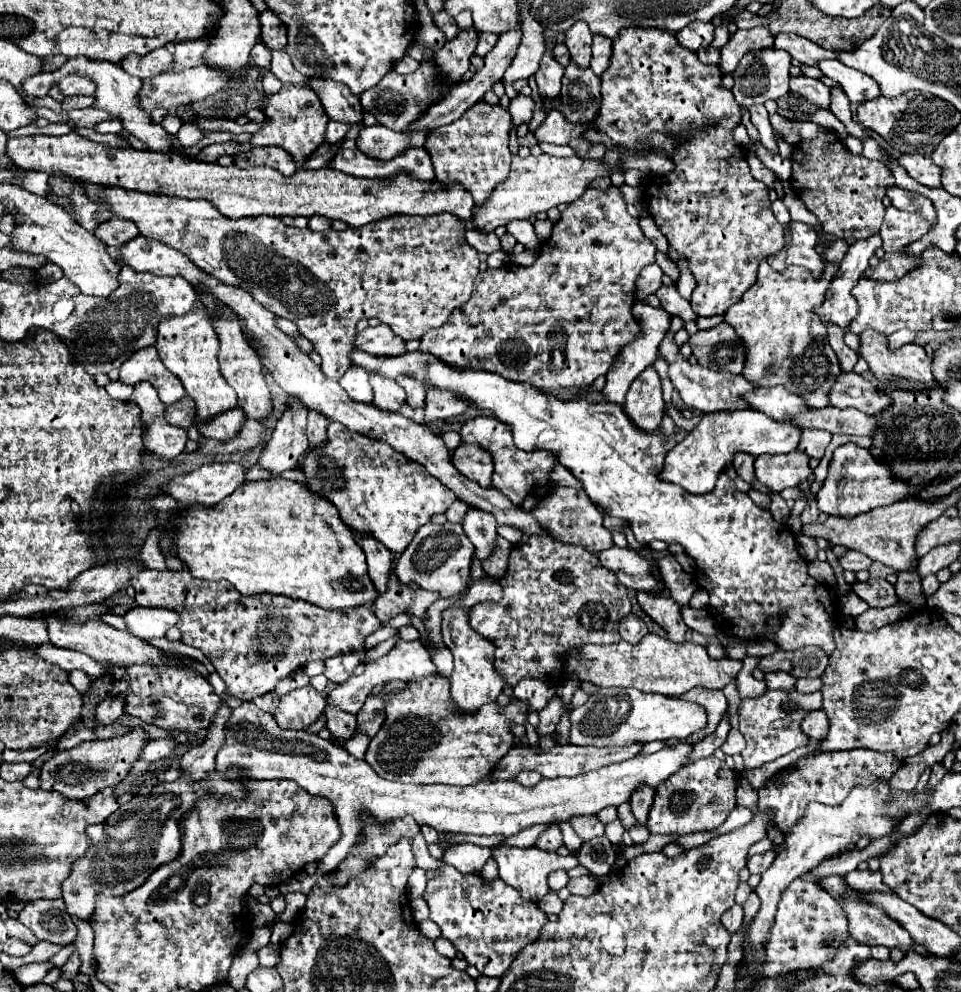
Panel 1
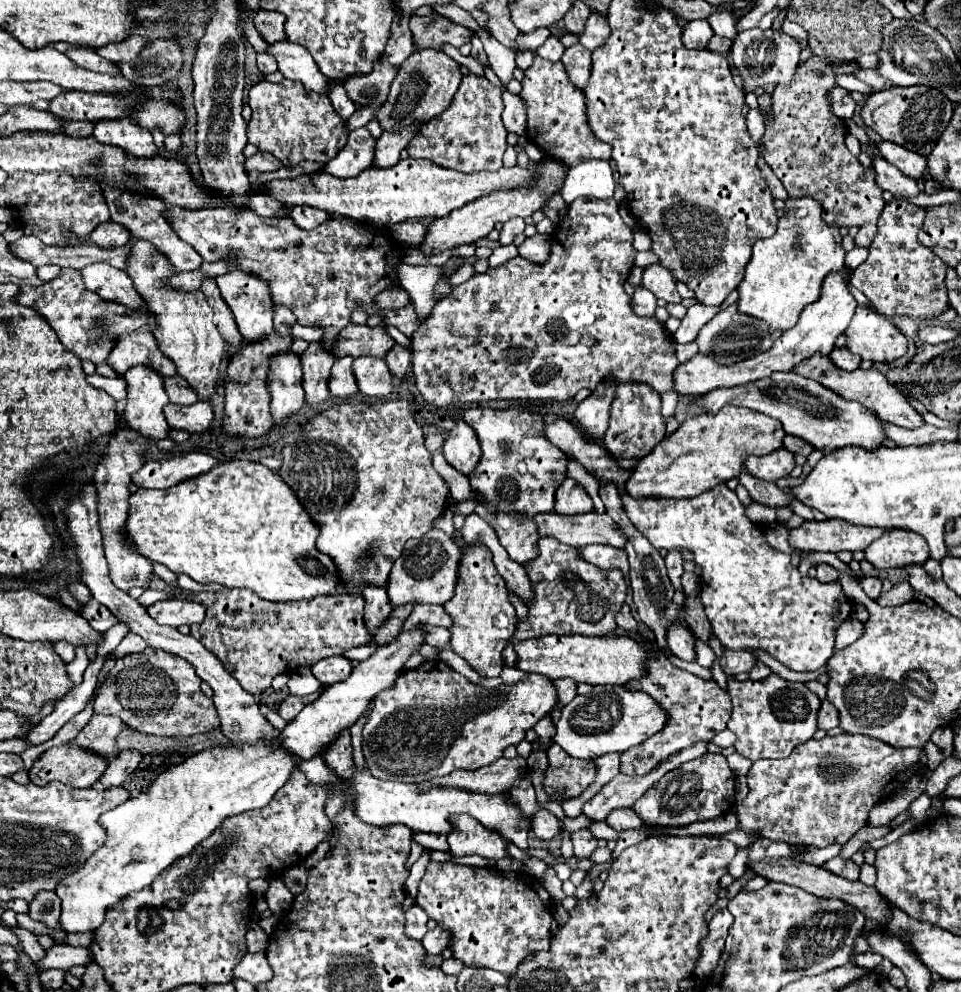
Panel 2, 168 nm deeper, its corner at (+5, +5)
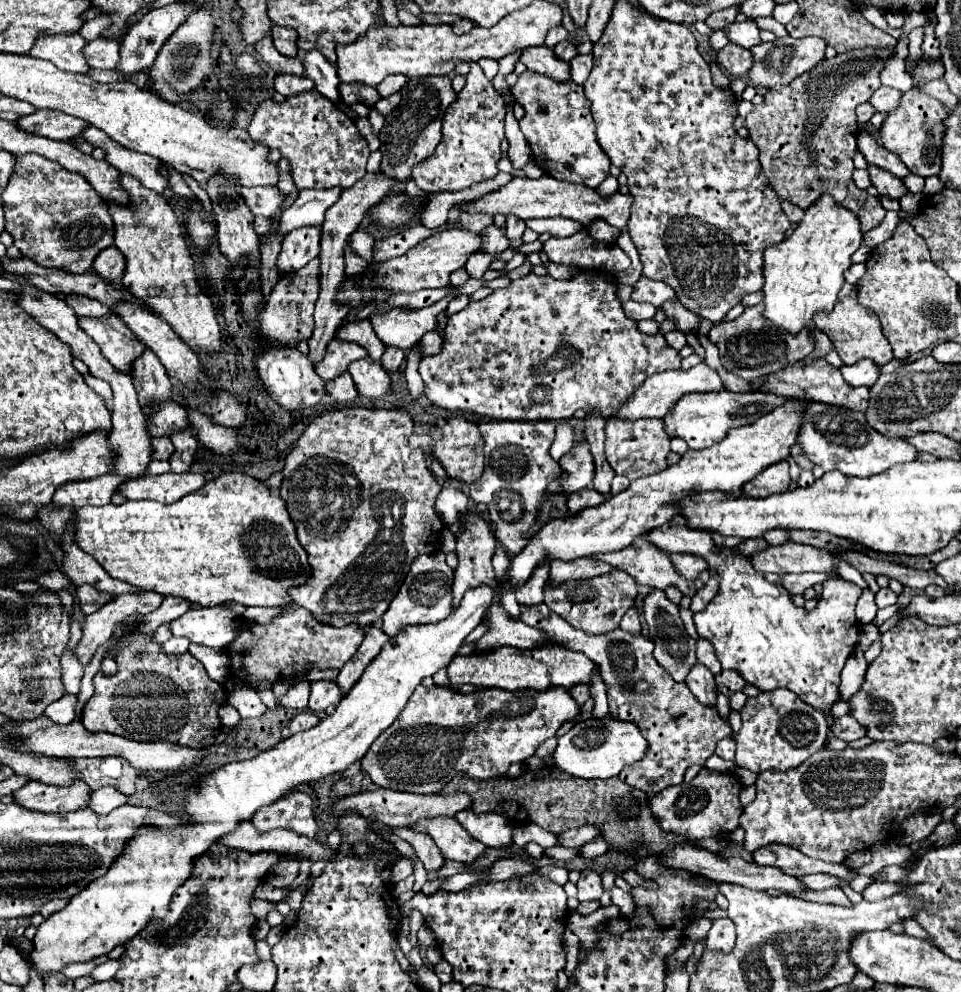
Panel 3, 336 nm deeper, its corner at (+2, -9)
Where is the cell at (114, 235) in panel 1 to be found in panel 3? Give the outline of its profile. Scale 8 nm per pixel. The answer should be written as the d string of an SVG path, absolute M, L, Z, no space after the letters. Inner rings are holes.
M115 246L105 248L105 252L99 252L97 260L93 262L93 272L97 272L103 280L109 280L109 282L121 280L123 270L125 270L125 258Z

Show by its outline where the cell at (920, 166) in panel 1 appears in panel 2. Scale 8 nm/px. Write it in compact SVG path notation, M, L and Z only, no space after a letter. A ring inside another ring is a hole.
M886 140L876 142L876 148L890 164L894 164L906 176L910 176L914 180L922 180L922 176L926 172L926 158L924 156L914 154L914 152L902 148L902 146L896 146L894 142L886 142Z

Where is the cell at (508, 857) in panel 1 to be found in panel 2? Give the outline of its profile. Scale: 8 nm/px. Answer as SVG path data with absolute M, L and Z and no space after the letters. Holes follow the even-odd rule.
M468 814L450 816L452 830L448 834L448 844L452 856L476 854L488 860L498 860L508 856L506 842L494 830L488 830L478 820L470 818Z

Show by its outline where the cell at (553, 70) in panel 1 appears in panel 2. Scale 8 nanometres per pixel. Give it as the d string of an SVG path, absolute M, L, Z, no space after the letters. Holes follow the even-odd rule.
M550 36L542 46L536 48L536 54L546 58L546 60L550 60L550 62L558 62L562 52L564 52L564 46L562 46L562 42L556 36Z

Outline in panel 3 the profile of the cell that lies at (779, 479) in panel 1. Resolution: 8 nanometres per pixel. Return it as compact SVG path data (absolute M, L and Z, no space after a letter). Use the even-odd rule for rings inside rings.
M781 460L781 464L773 464L773 468L765 468L765 472L757 474L753 480L743 484L745 496L751 498L765 498L771 494L787 492L791 484L789 478L789 462Z

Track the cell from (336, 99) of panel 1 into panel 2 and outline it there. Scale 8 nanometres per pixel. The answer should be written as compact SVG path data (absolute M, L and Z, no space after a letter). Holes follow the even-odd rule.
M282 40L282 42L270 44L266 52L276 58L278 70L284 74L284 78L290 78L290 80L296 78L306 86L306 90L318 90L318 94L326 94L328 78L322 76L318 64L310 56L310 52L306 52L302 46L290 40Z

